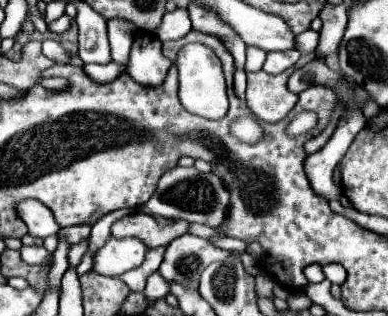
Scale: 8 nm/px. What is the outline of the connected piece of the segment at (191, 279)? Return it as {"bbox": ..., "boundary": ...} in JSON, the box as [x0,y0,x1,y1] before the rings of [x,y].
{"bbox":[158,233,230,291],"boundary":[[[186,233],[168,245],[158,271],[166,281],[178,283],[190,291],[198,291],[200,273],[204,267],[212,261],[224,261],[226,255],[230,253],[212,247],[208,239]]]}

